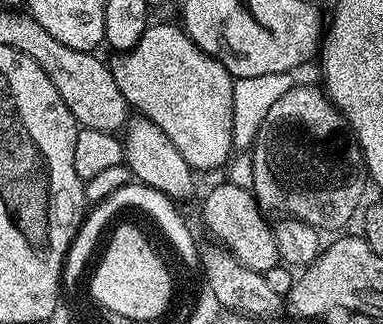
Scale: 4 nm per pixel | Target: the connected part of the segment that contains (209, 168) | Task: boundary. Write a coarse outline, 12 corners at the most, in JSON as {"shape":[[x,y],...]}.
{"shape":[[182,26],[109,66],[196,172],[233,154],[233,85]]}

